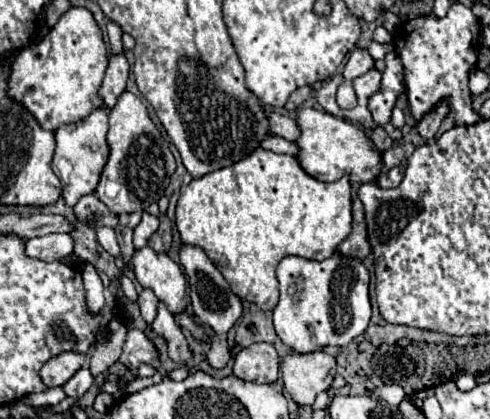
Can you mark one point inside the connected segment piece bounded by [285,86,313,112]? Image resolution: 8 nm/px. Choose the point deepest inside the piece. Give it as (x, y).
(300, 95)

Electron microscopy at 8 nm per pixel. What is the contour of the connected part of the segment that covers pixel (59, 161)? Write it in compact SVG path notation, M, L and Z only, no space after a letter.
M97 108L87 118L55 130L57 148L55 148L55 156L53 156L53 172L61 180L67 206L75 206L75 202L81 196L91 194L95 190L95 186L99 184L99 176L101 176L101 170L103 170L103 166L107 162L107 154L109 154L105 136L107 136L107 110L105 108Z

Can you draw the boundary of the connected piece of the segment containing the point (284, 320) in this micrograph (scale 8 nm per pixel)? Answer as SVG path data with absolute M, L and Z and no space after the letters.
M335 252L331 258L315 262L299 256L285 256L277 266L279 302L273 310L273 326L285 346L297 354L323 346L345 346L363 334L369 318L369 272L357 258Z

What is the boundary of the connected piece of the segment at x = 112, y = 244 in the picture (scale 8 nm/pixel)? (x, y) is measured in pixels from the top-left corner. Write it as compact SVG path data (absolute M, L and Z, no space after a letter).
M101 226L101 228L95 228L95 232L97 232L97 238L99 238L99 244L101 244L111 256L115 256L115 258L121 258L121 256L123 256L121 250L119 250L119 244L117 244L115 230L113 230L113 228Z

